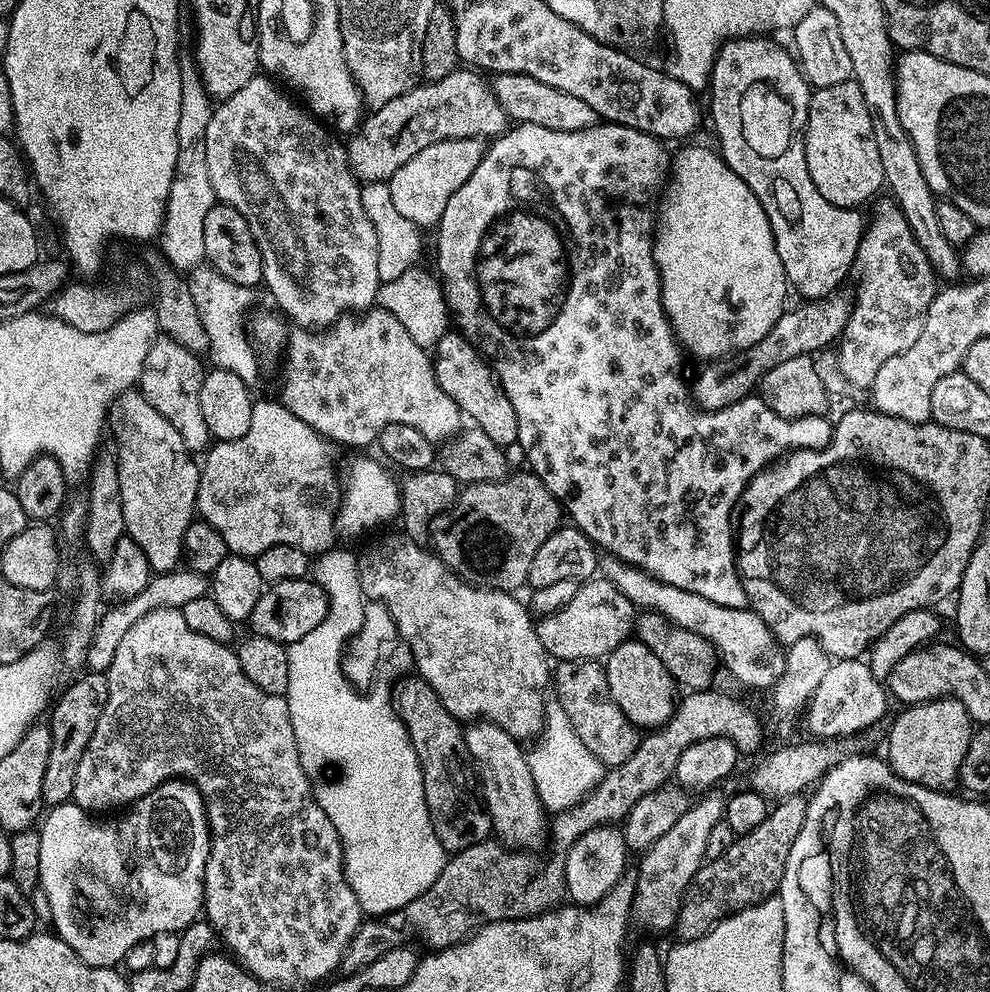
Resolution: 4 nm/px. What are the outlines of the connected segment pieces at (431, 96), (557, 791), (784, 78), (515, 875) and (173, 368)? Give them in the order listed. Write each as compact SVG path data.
M457 70L446 78L431 82L420 82L420 85L409 87L398 98L379 105L372 113L363 117L362 123L355 132L347 137L346 159L348 169L357 181L385 181L394 175L418 150L443 140L475 140L477 138L495 138L509 127L506 113L496 104L485 77L476 70Z
M558 706L549 707L545 711L543 727L535 737L532 746L532 753L529 751L526 756L528 773L532 776L541 804L549 813L557 814L573 808L582 802L599 782L602 765L585 748L577 745L576 735L570 722Z
M745 36L739 40L725 40L720 49L716 52L716 59L712 61L706 92L712 95L712 124L716 127L716 136L720 139L719 151L729 168L740 176L748 184L748 188L756 196L756 201L764 208L764 213L768 219L768 224L772 227L772 241L776 244L778 258L784 267L784 277L788 279L791 291L797 292L800 296L805 296L805 301L823 300L826 296L831 296L837 291L836 288L845 279L849 279L852 263L856 253L860 251L860 238L864 234L866 220L859 215L859 211L850 208L835 208L832 204L827 204L821 196L814 190L814 184L810 182L810 176L806 170L806 160L804 158L804 120L808 116L808 98L810 95L810 85L804 79L804 74L800 70L800 65L794 59L793 53L784 48L779 48L775 44L775 39L761 38L760 36Z
M492 838L449 855L442 874L438 874L430 890L414 898L414 902L399 912L388 912L361 923L346 946L339 971L344 974L359 972L374 958L401 947L400 928L404 928L406 935L417 936L422 943L429 944L429 949L439 950L458 944L476 929L499 920L525 920L527 916L553 911L566 896L563 855L557 854L553 860L546 861L533 876L528 869L528 855L524 850L509 850Z
M167 338L153 339L144 359L144 372L138 381L138 391L146 402L162 414L175 430L178 430L182 442L193 454L203 453L210 444L206 418L202 418L200 401L206 368L205 365L200 365L200 360L201 357L197 353L186 350L178 342Z

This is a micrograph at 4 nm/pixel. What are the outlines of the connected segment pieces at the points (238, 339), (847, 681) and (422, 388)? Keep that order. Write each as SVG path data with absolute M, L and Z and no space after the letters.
M210 266L193 268L188 280L188 292L192 295L191 307L195 308L208 339L207 355L212 356L212 364L222 370L230 370L230 374L238 374L242 382L255 385L260 376L260 366L252 353L253 345L246 333L244 311L252 304L253 289L243 288L230 282L225 276L218 274Z
M859 659L841 660L833 663L826 670L826 678L818 682L818 690L808 700L808 706L802 719L816 736L824 740L836 740L839 736L852 736L863 728L871 726L875 720L884 716L890 705L883 683L875 682L867 665Z
M373 306L363 314L343 315L323 330L293 329L287 335L285 352L284 385L279 399L333 445L345 444L348 448L375 445L378 433L388 424L414 426L414 430L422 430L433 442L450 439L460 428L460 407L438 386L429 353L406 334L406 326L385 308Z

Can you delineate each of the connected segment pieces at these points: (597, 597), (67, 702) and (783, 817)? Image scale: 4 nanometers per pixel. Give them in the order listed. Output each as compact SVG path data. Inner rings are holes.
M589 579L577 587L574 598L562 610L543 617L535 625L536 637L545 653L553 661L595 660L607 657L619 644L623 644L630 632L629 609L607 579Z
M91 670L85 673L85 676L78 677L61 696L59 693L50 708L52 741L50 742L50 754L46 758L46 774L42 774L40 794L41 801L48 806L71 801L74 774L78 771L78 762L82 762L82 754L86 754L90 734L94 734L96 723L108 697L107 675Z
M807 795L780 800L769 811L768 817L750 830L750 834L733 839L722 858L701 864L684 892L676 915L675 935L680 935L677 937L681 941L702 938L719 920L761 904L773 895L780 887L786 858L790 858L790 846L794 846L794 838L798 838L798 830L802 830L807 809Z

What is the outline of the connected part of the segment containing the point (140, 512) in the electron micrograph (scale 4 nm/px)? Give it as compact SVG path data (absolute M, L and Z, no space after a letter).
M122 454L122 458L114 459L118 474L118 486L122 494L122 518L126 536L141 547L142 553L149 560L149 566L153 573L173 571L181 563L184 535L197 515L196 495L200 485L201 465L195 459L150 458L150 456L146 458L144 454Z

